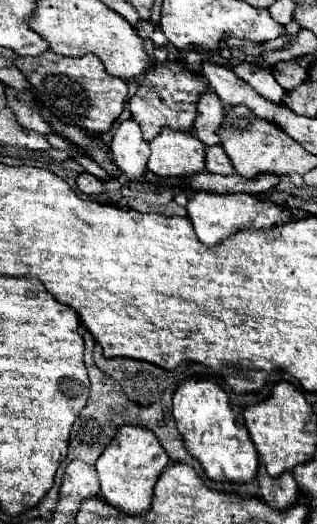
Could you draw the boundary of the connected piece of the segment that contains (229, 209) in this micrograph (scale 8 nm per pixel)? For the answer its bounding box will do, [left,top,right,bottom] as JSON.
[186,193,246,247]

